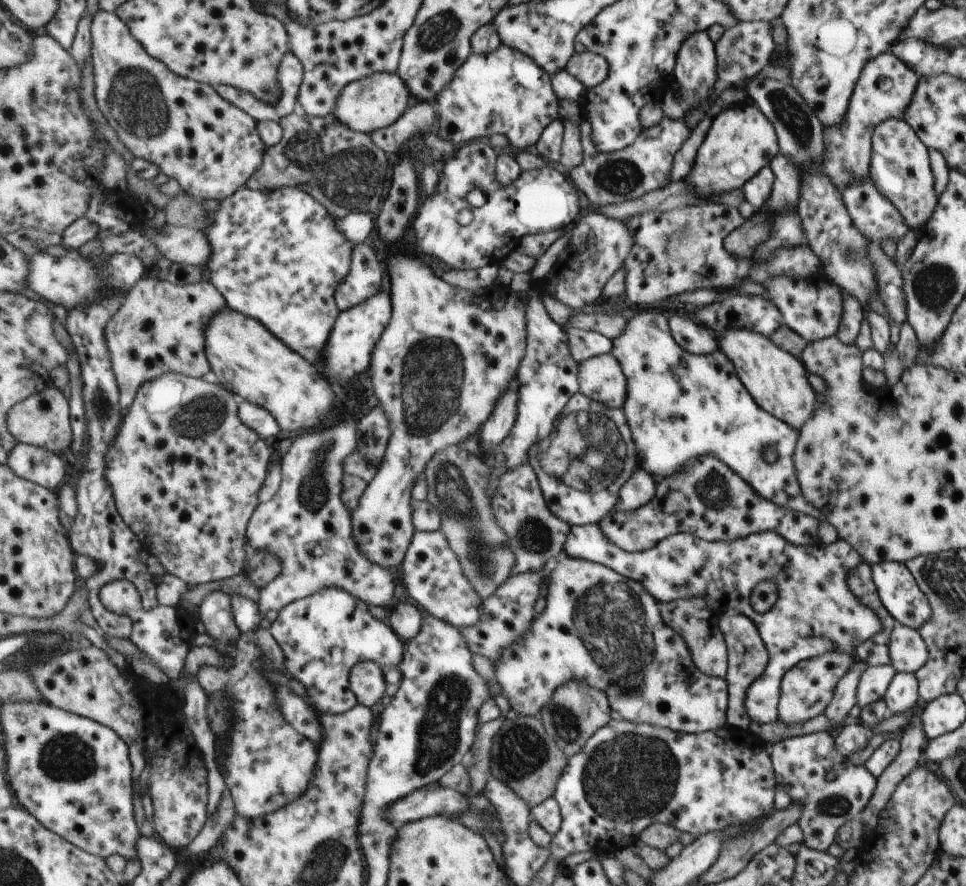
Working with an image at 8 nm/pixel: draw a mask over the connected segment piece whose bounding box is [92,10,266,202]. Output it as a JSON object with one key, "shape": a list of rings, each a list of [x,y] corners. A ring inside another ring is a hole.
{"shape":[[[99,10],[95,14],[92,37],[97,106],[134,157],[156,164],[163,173],[177,180],[182,190],[197,199],[220,202],[245,187],[263,164],[266,150],[253,115],[223,98],[214,86],[180,76],[156,59],[116,12]]]}

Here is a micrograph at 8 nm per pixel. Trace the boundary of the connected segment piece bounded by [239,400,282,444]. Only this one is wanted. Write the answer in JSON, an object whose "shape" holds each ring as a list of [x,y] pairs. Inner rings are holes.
{"shape":[[[243,400],[239,405],[239,414],[242,421],[259,433],[261,438],[271,443],[277,434],[281,432],[280,424],[271,411],[255,404],[254,402]]]}

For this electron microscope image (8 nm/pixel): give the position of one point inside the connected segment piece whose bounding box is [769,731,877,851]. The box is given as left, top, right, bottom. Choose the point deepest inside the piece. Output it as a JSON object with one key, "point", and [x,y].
{"point":[830,791]}

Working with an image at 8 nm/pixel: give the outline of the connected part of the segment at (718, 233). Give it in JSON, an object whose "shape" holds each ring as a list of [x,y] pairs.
{"shape":[[[707,202],[703,204],[684,205],[673,210],[663,212],[649,211],[639,216],[623,221],[634,232],[634,245],[626,256],[623,267],[626,272],[624,276],[625,296],[638,306],[638,304],[651,304],[659,302],[663,298],[674,297],[679,293],[685,293],[695,289],[712,288],[727,290],[735,288],[737,284],[749,280],[751,282],[750,268],[759,261],[766,259],[775,249],[806,244],[806,232],[802,230],[802,219],[798,217],[795,209],[790,209],[777,217],[772,217],[772,234],[770,238],[762,243],[754,251],[750,259],[735,258],[725,249],[725,238],[731,232],[743,226],[746,220],[739,215],[737,207]]]}

